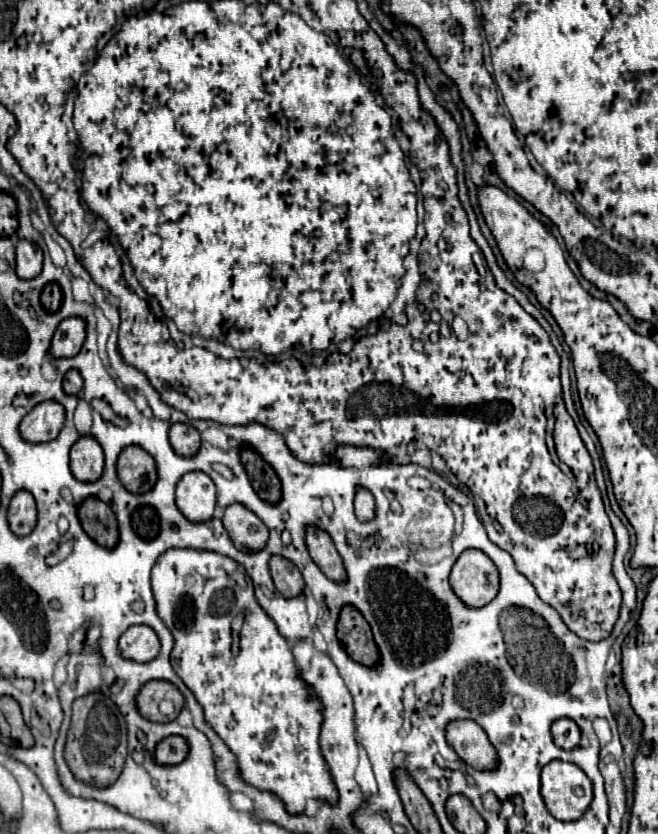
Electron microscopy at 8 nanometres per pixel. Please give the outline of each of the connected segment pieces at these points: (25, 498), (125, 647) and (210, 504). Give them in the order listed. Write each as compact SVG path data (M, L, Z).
M19 491L11 499L7 517L9 517L9 527L15 535L19 537L29 535L37 525L37 507L35 507L33 495L27 491Z
M133 625L129 627L121 639L119 639L119 651L121 657L137 663L147 663L157 657L161 649L159 637L151 627L145 625Z
M193 471L181 477L177 483L177 499L179 511L191 521L201 523L209 521L215 513L217 499L215 499L215 483L209 475L201 471Z

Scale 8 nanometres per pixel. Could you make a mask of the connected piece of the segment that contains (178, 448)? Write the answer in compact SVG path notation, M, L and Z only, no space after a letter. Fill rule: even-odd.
M175 423L171 427L169 441L171 441L171 447L175 449L175 453L181 457L193 457L201 447L199 431L185 423Z

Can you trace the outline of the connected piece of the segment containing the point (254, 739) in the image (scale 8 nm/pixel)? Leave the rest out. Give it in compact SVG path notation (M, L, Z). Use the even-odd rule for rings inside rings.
M169 549L159 557L151 571L151 587L157 603L157 615L175 639L171 651L175 671L203 707L205 721L235 755L239 775L245 783L257 787L259 791L277 795L285 803L285 811L289 815L301 815L307 799L335 805L339 801L339 791L319 745L323 703L319 697L311 695L313 687L301 679L301 671L295 665L289 643L279 633L275 621L257 605L251 581L247 579L245 589L241 585L237 587L235 575L247 575L247 571L233 559L213 551ZM237 609L249 613L245 615L243 629L239 633L239 647L233 645L231 633L231 619L237 615Z

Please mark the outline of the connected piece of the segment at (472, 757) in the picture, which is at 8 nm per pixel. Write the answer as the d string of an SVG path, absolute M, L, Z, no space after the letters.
M453 721L447 727L447 741L457 755L477 771L497 769L497 751L475 721Z

